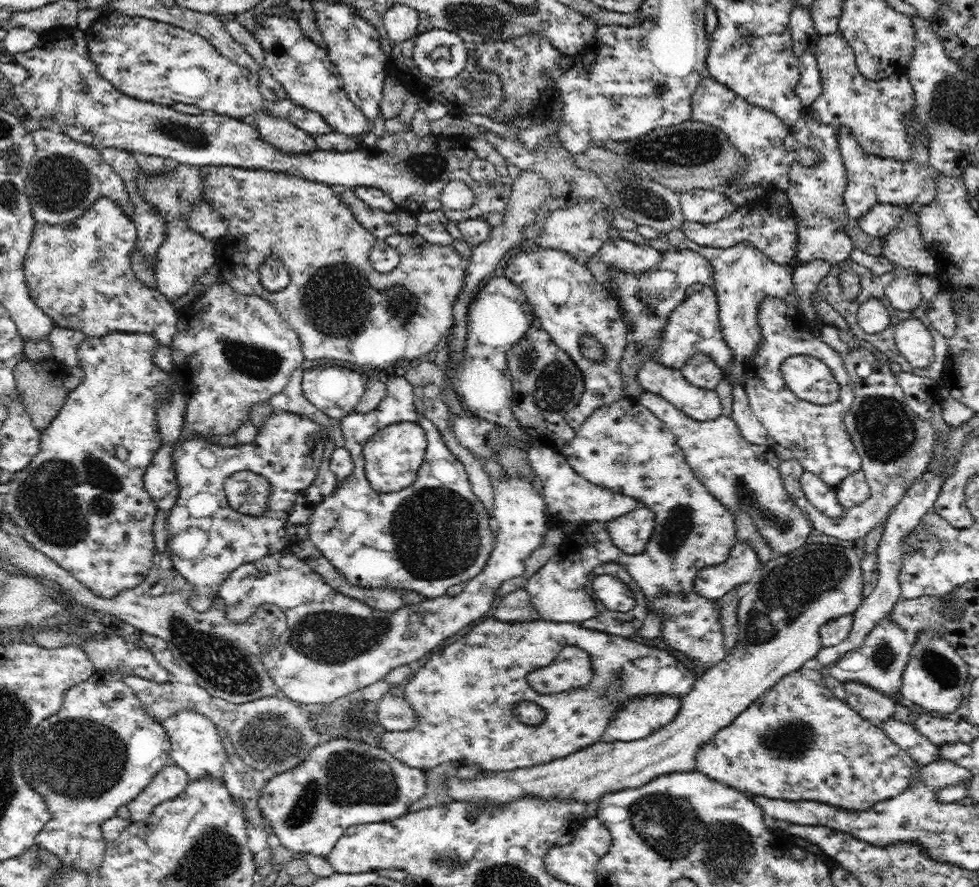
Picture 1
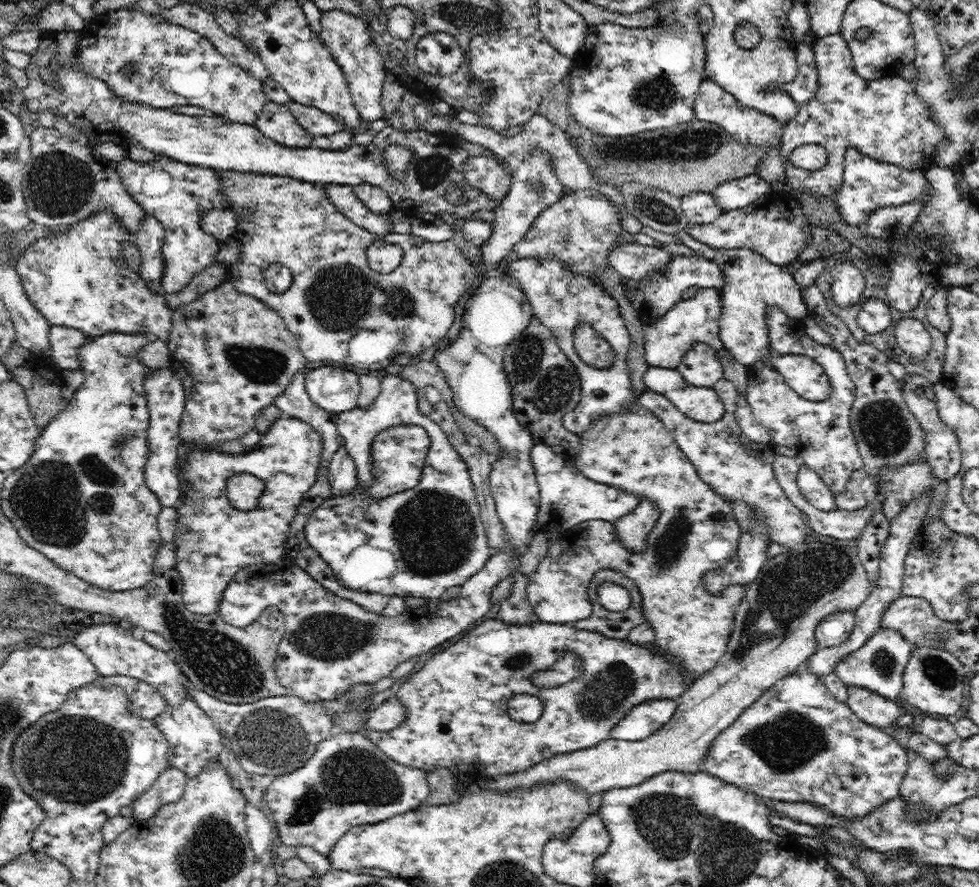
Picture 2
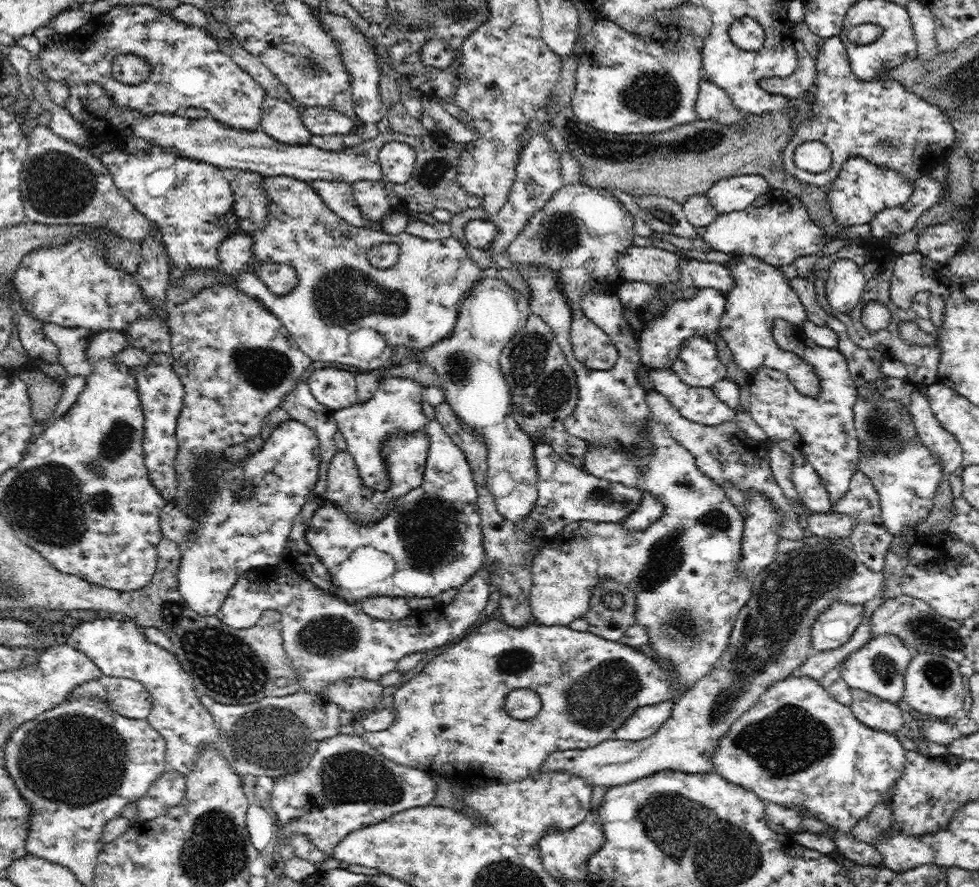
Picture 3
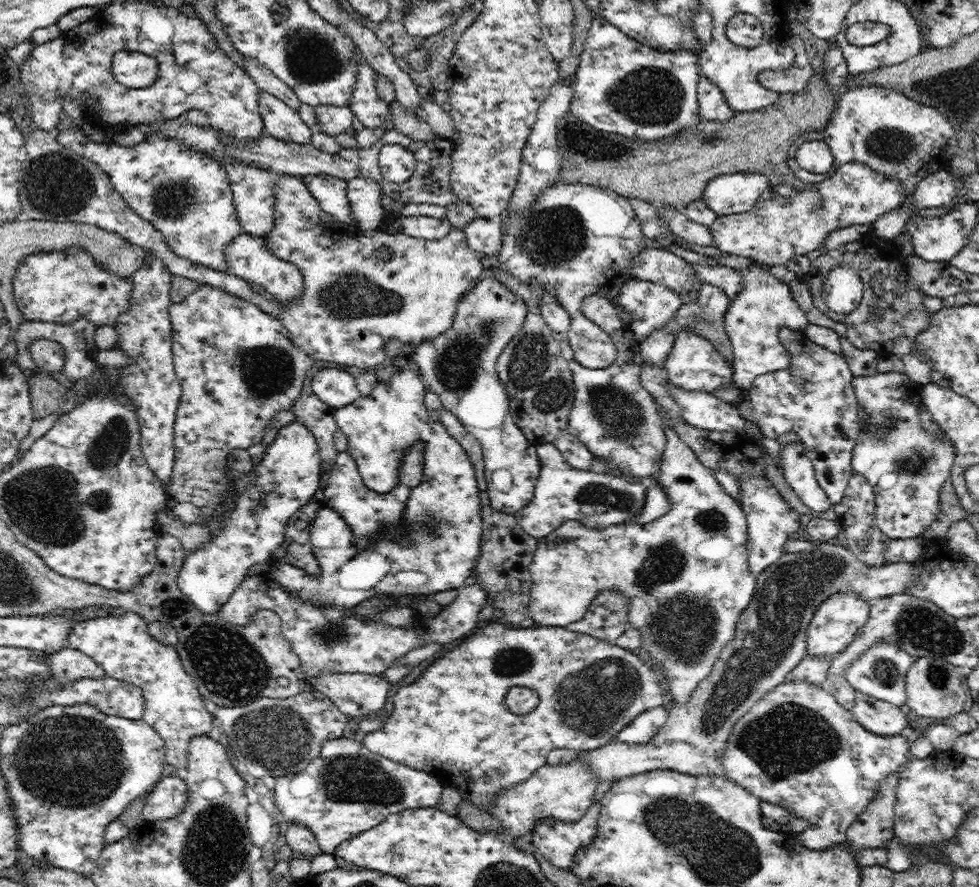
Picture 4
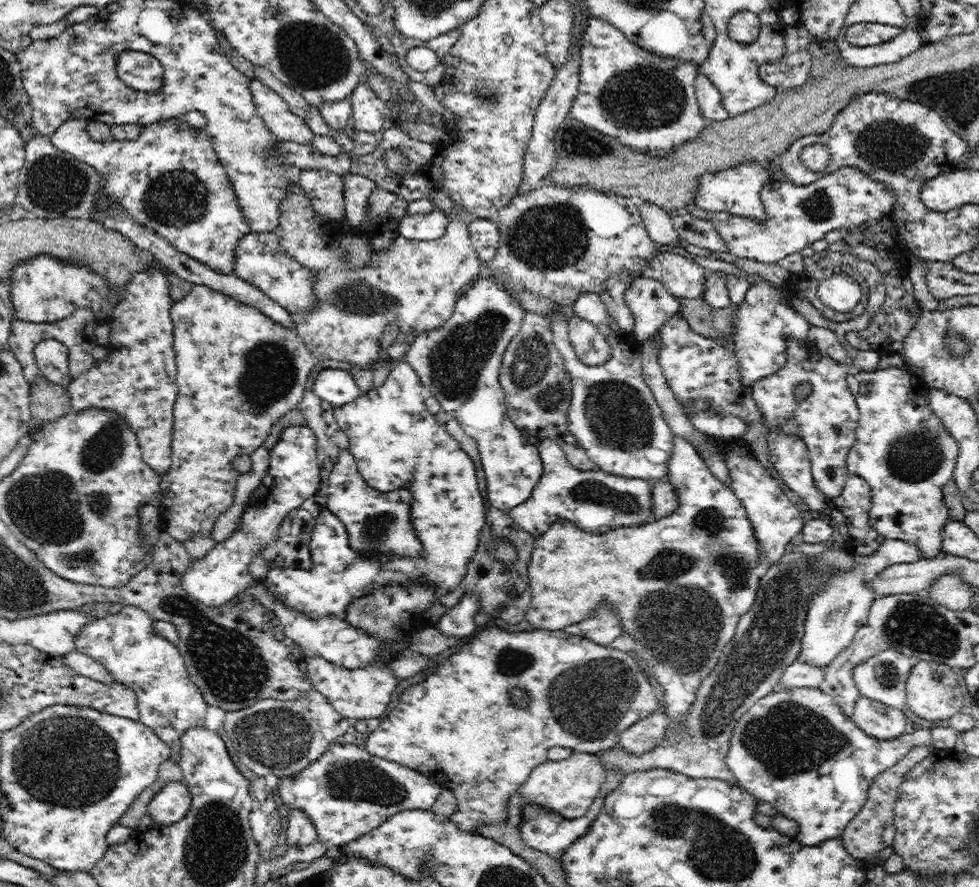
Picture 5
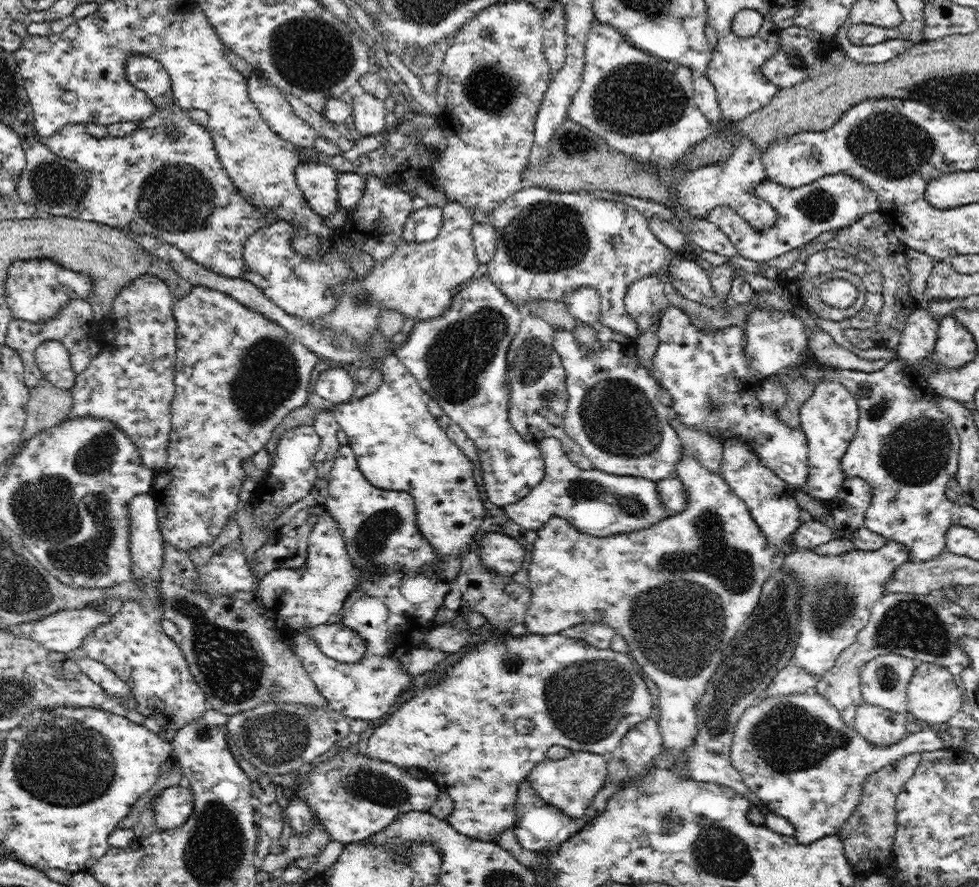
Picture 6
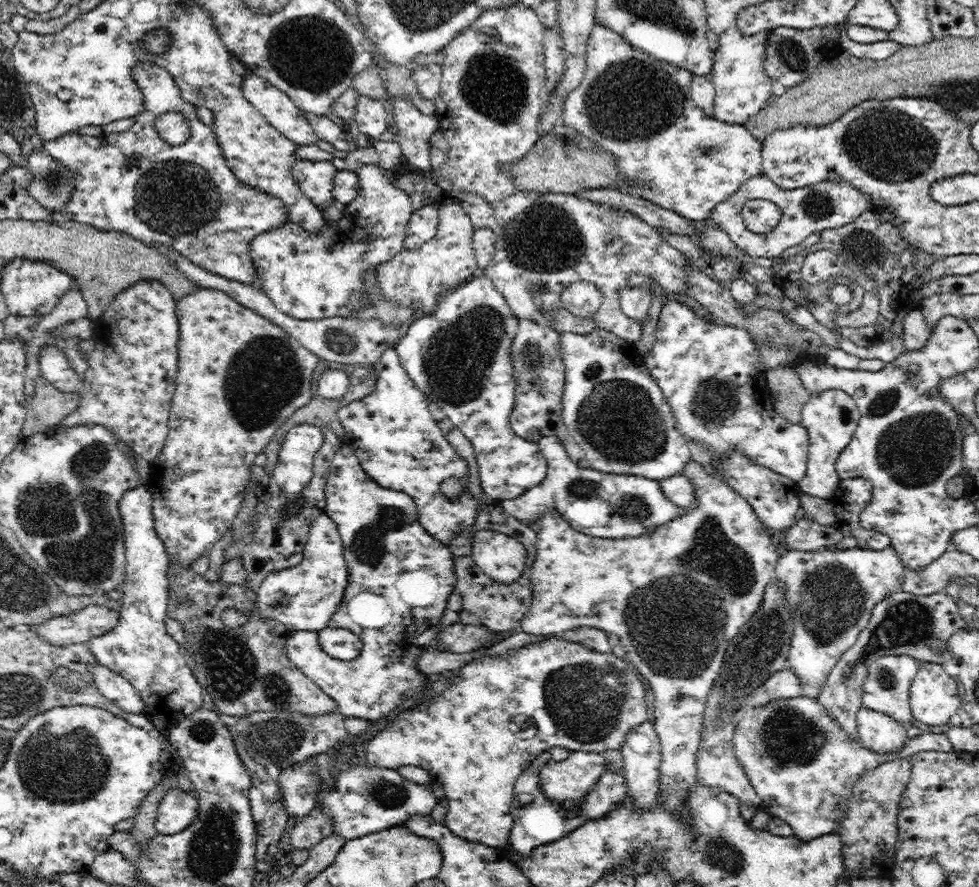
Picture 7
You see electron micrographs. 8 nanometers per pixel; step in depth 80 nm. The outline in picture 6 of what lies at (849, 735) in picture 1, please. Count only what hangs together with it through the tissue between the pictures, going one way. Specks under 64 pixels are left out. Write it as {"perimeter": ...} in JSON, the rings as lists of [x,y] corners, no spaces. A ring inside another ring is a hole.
{"perimeter":[[[815,690],[790,696],[774,696],[749,707],[737,722],[731,746],[732,766],[740,772],[746,786],[771,813],[786,817],[795,828],[800,844],[812,844],[824,836],[839,835],[840,828],[860,805],[864,780],[880,768],[915,752],[948,748],[932,730],[908,734],[890,746],[869,744],[856,730],[847,726],[838,710]]]}

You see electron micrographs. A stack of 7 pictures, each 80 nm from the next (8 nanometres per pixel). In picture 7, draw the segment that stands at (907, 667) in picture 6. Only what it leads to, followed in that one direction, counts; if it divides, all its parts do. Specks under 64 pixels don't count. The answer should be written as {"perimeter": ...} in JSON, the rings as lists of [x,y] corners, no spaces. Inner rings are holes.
{"perimeter":[[[907,654],[881,656],[870,664],[868,676],[863,684],[863,707],[876,712],[884,712],[892,716],[894,720],[900,721],[908,729],[912,726],[913,714],[910,709],[909,692],[912,687],[912,680],[921,664],[915,658]]]}

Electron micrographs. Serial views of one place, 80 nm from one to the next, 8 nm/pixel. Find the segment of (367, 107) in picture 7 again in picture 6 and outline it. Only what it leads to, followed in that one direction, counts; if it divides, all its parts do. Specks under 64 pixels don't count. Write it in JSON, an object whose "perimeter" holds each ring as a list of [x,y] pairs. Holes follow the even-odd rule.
{"perimeter":[[[363,93],[353,98],[353,111],[355,129],[361,135],[377,136],[385,128],[388,110],[384,100],[378,100],[370,93]]]}

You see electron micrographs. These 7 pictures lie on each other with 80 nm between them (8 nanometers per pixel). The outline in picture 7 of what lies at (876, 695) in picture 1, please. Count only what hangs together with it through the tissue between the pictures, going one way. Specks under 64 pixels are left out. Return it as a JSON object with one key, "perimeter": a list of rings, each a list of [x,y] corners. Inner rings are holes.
{"perimeter":[[[860,708],[857,732],[864,747],[876,753],[895,753],[907,743],[907,729],[884,712]]]}

